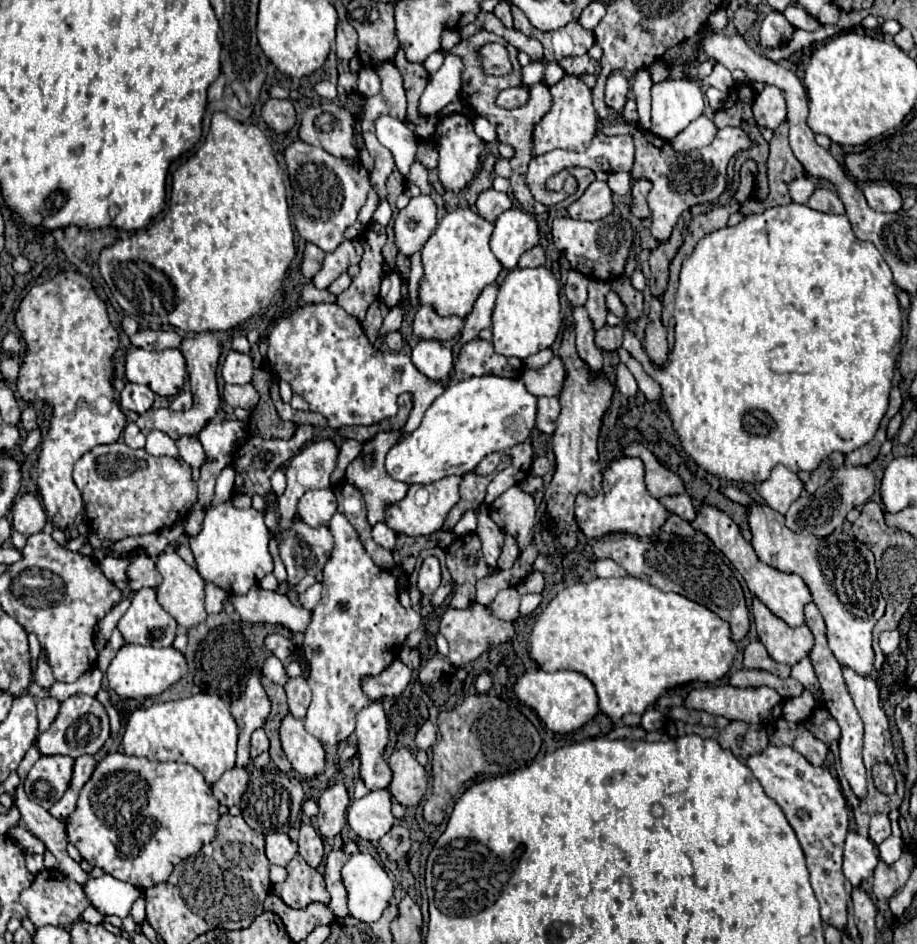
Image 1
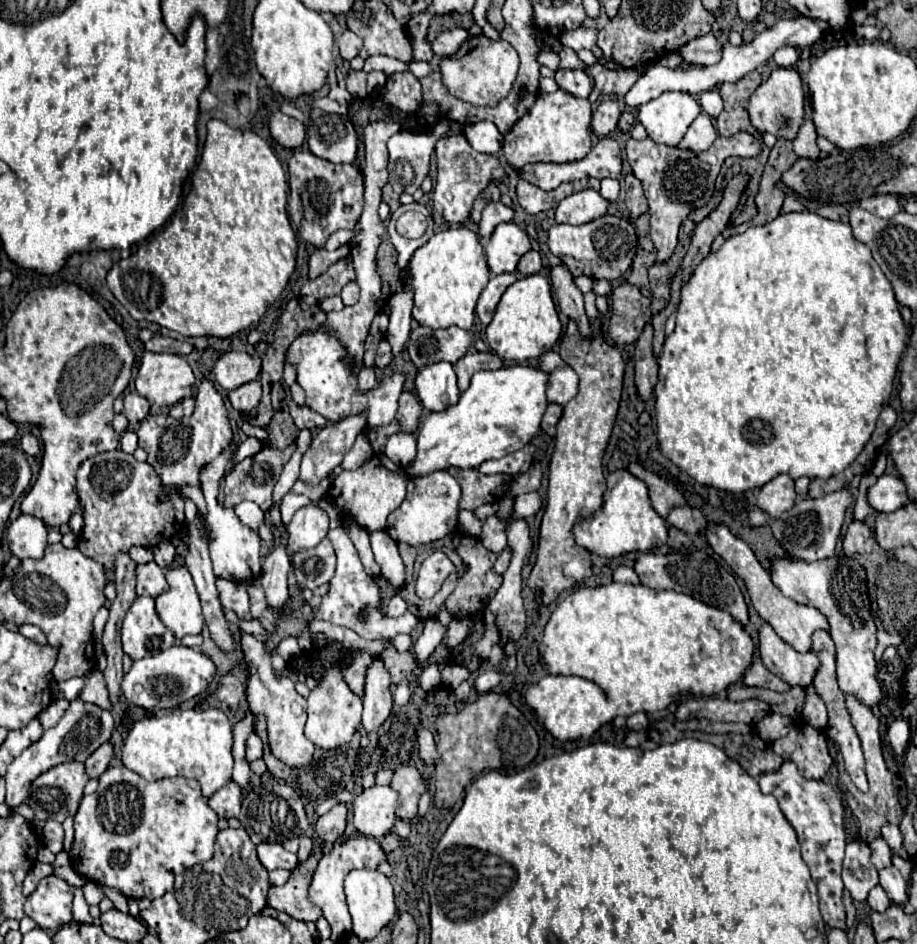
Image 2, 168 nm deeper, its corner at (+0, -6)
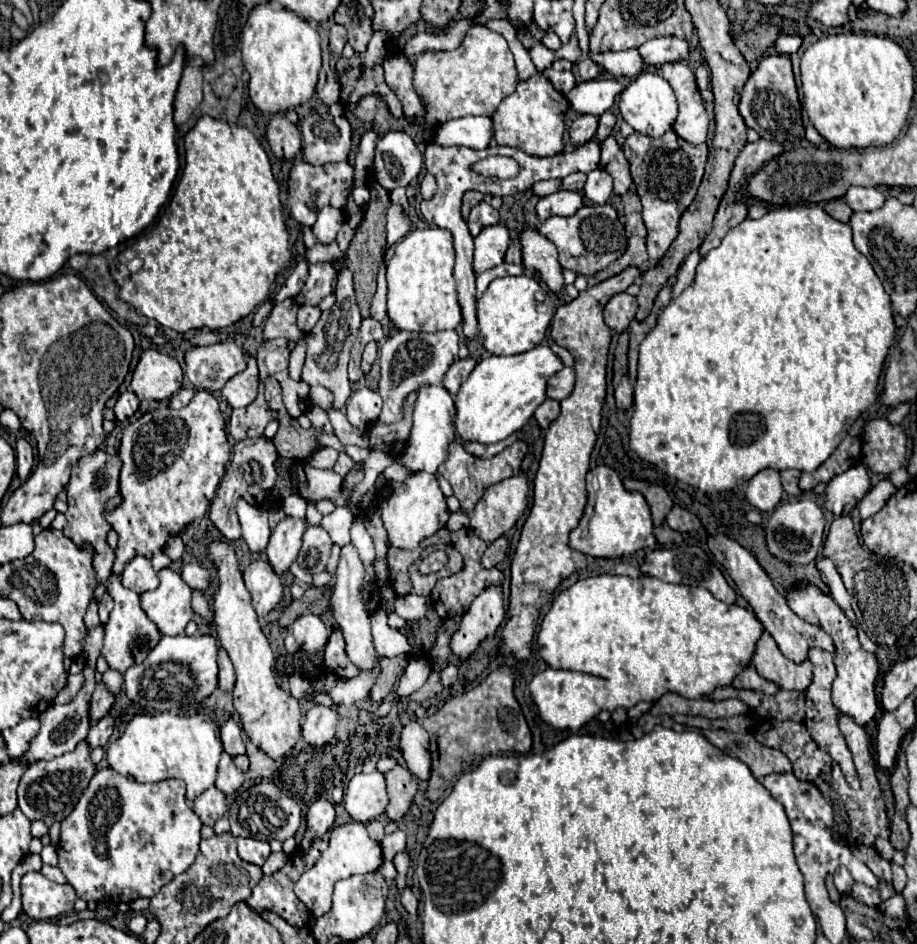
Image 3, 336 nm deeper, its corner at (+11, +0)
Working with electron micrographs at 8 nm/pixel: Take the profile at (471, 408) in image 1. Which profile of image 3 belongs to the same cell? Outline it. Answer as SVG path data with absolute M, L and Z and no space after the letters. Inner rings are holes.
M543 344L523 354L489 356L481 360L455 396L457 416L453 424L461 440L493 444L523 428L523 424L533 416L535 408L547 398L547 380L561 368L561 358L555 356L555 352Z

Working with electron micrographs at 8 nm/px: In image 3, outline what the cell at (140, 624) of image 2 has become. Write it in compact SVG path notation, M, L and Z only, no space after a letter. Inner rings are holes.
M121 574L109 576L107 592L115 600L115 606L111 610L111 616L109 616L109 622L105 628L105 644L103 644L101 656L107 660L109 668L123 674L131 664L137 664L137 656L139 656L139 662L143 662L143 658L149 654L149 650L155 648L155 644L159 642L161 634L159 634L157 626L147 618L143 608L139 606L139 594L121 586Z

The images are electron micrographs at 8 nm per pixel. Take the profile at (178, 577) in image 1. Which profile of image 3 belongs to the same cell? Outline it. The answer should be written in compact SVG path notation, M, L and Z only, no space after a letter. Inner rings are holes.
M173 568L159 570L159 588L141 594L141 608L155 622L161 634L177 636L193 618L191 588Z

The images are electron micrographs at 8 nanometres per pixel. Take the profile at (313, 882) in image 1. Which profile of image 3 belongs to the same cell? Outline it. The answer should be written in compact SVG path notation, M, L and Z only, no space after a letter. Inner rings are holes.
M315 840L315 844L311 846L311 850L309 850L303 858L301 858L301 856L293 856L293 858L291 858L279 872L271 874L271 876L263 876L261 882L253 888L253 894L251 894L245 902L247 902L255 912L271 910L271 912L279 914L279 916L281 916L283 920L287 920L291 926L297 926L297 928L305 928L305 926L309 926L311 912L307 912L307 906L295 896L293 886L295 886L295 882L299 880L299 876L319 860L319 856L321 856L321 842Z

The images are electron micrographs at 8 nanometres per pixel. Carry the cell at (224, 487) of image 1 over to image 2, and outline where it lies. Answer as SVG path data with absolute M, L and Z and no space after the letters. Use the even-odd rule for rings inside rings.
M248 438L246 442L242 442L242 444L240 444L240 448L238 448L238 452L236 452L236 456L234 456L234 460L232 460L232 466L226 470L226 474L230 474L230 472L234 470L234 466L236 466L238 462L242 462L244 458L254 456L260 448L262 448L262 442L260 442L258 438Z

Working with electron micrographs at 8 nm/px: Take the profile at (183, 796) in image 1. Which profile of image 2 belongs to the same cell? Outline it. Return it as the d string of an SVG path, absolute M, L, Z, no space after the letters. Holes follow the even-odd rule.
M110 766L106 774L100 776L96 792L82 798L74 816L74 844L70 850L70 862L80 876L116 888L126 898L154 900L172 890L176 874L184 872L188 866L212 858L216 834L218 816L208 806L208 798L202 796L198 780L174 776L148 782L126 766Z

